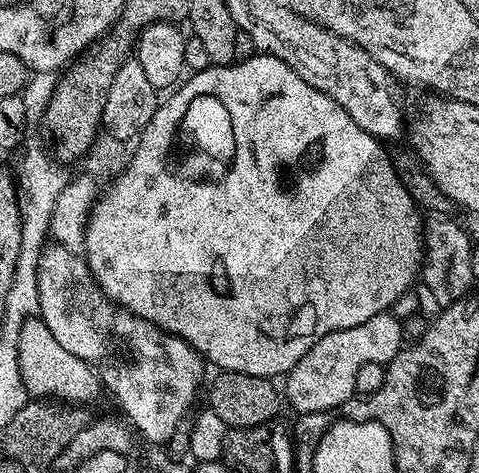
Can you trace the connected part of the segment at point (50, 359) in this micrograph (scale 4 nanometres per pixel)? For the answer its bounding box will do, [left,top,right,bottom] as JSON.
[18,319,104,406]

